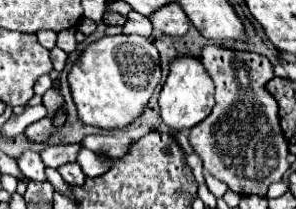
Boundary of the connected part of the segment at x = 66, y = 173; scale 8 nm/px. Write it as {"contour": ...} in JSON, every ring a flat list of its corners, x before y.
{"contour":[[77,163,73,165,61,165,59,173,63,175,63,179,69,183,69,185,83,185,85,183,85,173,81,171,81,167]]}

